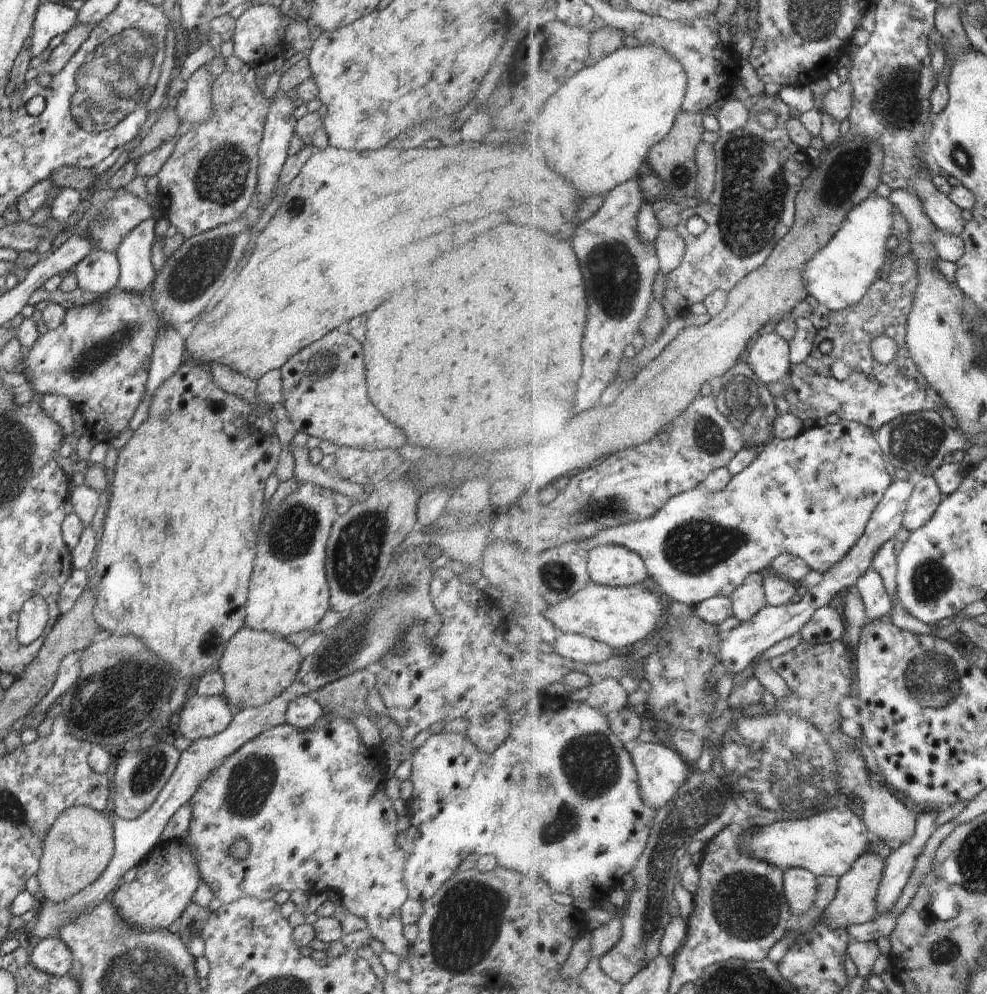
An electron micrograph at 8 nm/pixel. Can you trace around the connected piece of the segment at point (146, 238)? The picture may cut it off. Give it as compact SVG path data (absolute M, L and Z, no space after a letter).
M149 219L136 226L118 246L120 266L118 287L134 293L151 291L155 270L151 262L151 248L156 234L155 220Z

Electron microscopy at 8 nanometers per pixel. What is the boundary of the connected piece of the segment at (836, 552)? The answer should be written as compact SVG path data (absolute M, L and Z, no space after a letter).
M842 420L838 424L815 425L791 440L775 437L760 452L759 458L734 477L725 490L710 493L708 489L697 487L670 500L656 516L606 528L581 545L588 551L606 545L631 548L644 557L649 573L667 599L695 607L715 596L731 598L754 572L772 566L784 553L803 558L814 570L825 574L842 564L861 542L870 520L895 482L874 432L860 422Z

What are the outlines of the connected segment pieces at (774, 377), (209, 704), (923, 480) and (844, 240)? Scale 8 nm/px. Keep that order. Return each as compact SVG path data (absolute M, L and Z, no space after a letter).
M776 331L764 334L749 351L749 364L768 386L784 381L793 368L791 345Z
M198 694L186 700L178 710L180 732L193 742L222 733L230 727L235 713L224 696L204 697Z
M934 474L919 477L916 484L905 520L905 527L911 531L925 527L937 515L946 498Z
M873 195L849 214L845 226L805 269L803 278L809 294L830 312L844 311L861 303L870 288L880 279L886 262L886 244L894 229L894 204L888 198Z

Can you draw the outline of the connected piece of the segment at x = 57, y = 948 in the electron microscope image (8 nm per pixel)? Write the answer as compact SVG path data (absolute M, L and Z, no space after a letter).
M49 937L38 942L29 960L37 970L45 974L64 977L71 972L73 955L61 939Z

